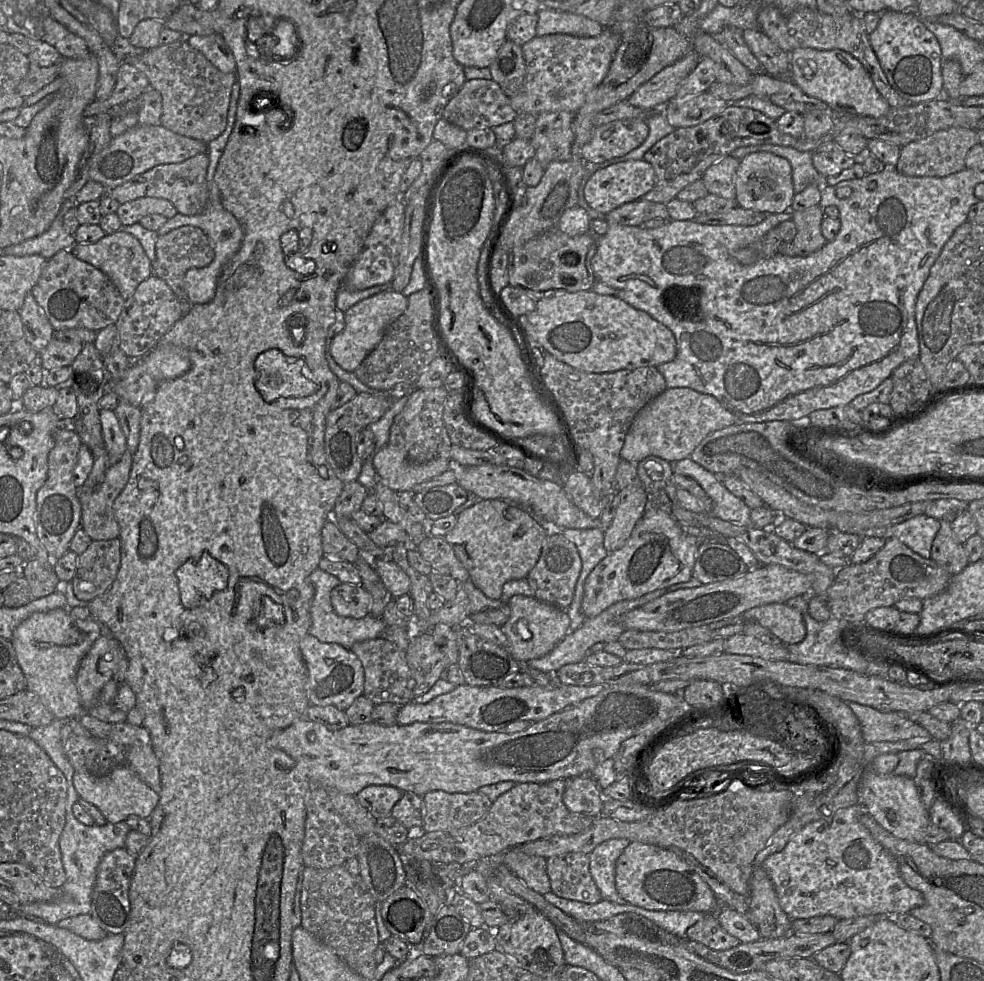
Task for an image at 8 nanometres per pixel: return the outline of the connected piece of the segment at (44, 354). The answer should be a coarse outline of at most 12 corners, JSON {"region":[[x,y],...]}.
{"region":[[53,337],[38,356],[45,371],[71,366],[83,346]]}

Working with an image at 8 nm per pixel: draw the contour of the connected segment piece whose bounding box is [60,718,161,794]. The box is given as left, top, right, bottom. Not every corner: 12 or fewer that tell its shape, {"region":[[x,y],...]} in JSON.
{"region":[[80,719],[60,733],[75,771],[127,766],[158,794],[159,761],[144,726],[90,734]]}

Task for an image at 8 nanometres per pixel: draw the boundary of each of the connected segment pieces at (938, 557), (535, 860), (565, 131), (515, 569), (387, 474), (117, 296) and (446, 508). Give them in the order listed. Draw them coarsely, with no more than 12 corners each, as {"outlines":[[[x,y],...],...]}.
{"outlines":[[[939,521],[931,559],[950,576],[967,567],[968,556],[952,523]],[[509,849],[499,858],[532,890],[551,892],[547,858]],[[568,111],[536,117],[531,144],[543,168],[571,159]],[[480,499],[444,539],[474,585],[499,600],[527,577],[546,525]],[[388,443],[373,457],[377,479],[396,492],[442,474],[450,458],[414,463]],[[70,249],[31,293],[55,331],[115,324],[125,299]],[[458,483],[415,493],[427,523],[454,513],[469,492]]]}

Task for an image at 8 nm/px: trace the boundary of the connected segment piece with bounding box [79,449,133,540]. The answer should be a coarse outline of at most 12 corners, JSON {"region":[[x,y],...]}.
{"region":[[128,449],[104,481],[81,497],[81,528],[92,540],[119,538],[113,503],[132,464]]}

